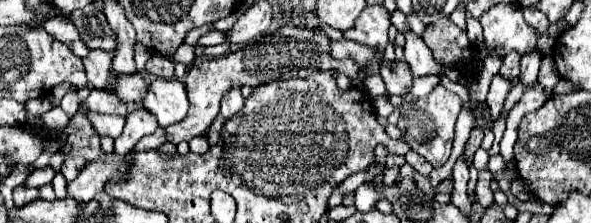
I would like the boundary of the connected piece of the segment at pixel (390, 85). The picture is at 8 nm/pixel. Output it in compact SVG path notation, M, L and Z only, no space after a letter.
M382 61L380 65L380 77L386 83L386 91L390 95L406 95L410 91L414 75L410 73L410 65L406 61Z

